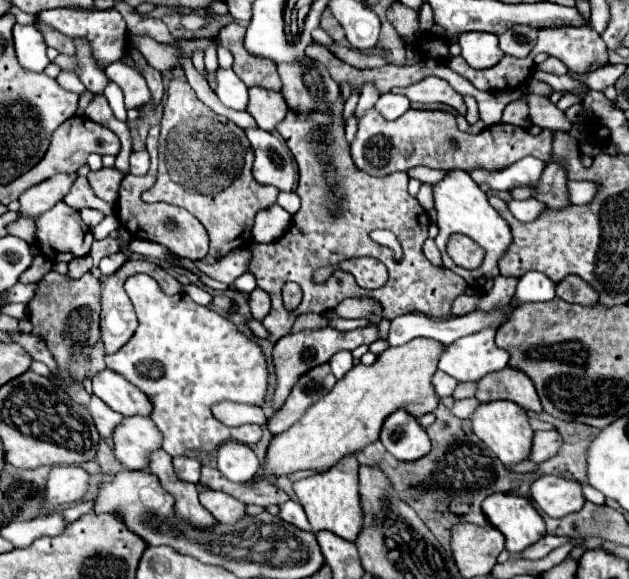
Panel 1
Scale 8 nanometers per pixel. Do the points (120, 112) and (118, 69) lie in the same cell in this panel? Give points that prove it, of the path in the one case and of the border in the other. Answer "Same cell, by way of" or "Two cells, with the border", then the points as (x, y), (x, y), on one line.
Two cells, with the border (110, 82), (116, 83), (123, 90), (125, 107), (128, 110)

